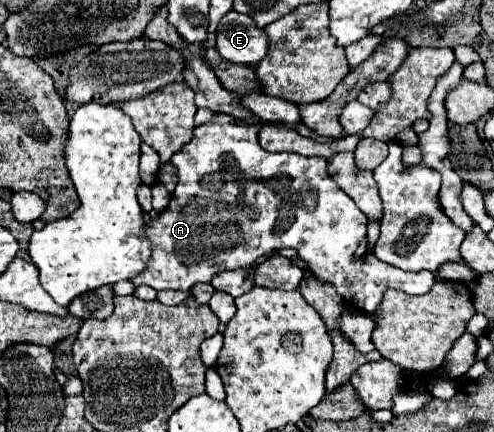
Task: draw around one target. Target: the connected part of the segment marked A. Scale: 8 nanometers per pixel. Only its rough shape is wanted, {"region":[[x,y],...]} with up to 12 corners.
{"region":[[217,112],[169,162],[135,286],[191,290],[293,248],[346,303],[425,294],[355,259],[367,216],[323,158]]}

